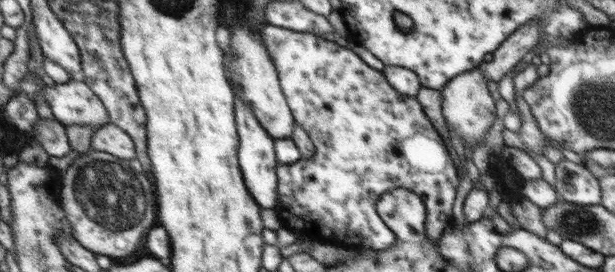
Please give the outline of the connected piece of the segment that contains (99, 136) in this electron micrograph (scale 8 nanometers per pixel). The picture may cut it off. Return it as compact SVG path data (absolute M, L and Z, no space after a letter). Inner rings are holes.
M111 122L95 130L91 144L93 151L106 152L127 161L136 158L133 139L121 127Z

